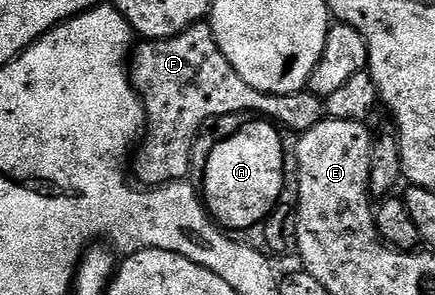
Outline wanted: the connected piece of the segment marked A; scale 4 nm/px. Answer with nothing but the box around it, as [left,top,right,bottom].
[201,121,283,232]

